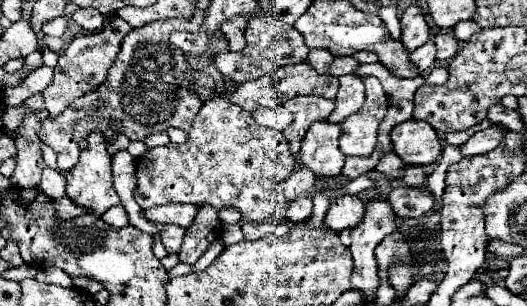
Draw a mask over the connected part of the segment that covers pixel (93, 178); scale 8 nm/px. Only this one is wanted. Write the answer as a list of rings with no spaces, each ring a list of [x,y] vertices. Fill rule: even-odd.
[[[91,131],[91,135],[87,137],[89,146],[87,149],[83,149],[80,152],[79,163],[63,173],[65,179],[67,179],[67,195],[77,203],[77,205],[83,205],[83,207],[89,207],[91,213],[95,215],[103,215],[109,207],[117,205],[119,203],[119,195],[113,187],[113,169],[111,169],[111,155],[107,153],[107,141],[103,137],[103,133],[99,131]]]

